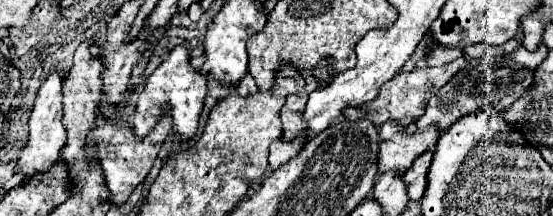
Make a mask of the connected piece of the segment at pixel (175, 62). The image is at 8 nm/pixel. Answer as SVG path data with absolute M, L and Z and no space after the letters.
M176 46L168 52L168 58L148 76L140 96L138 96L138 106L134 114L134 130L138 136L146 136L150 128L156 124L156 120L170 110L172 122L174 122L174 132L180 134L184 140L192 138L196 128L198 128L198 118L202 112L206 96L206 74L202 70L194 70L190 66L190 56L184 46Z

